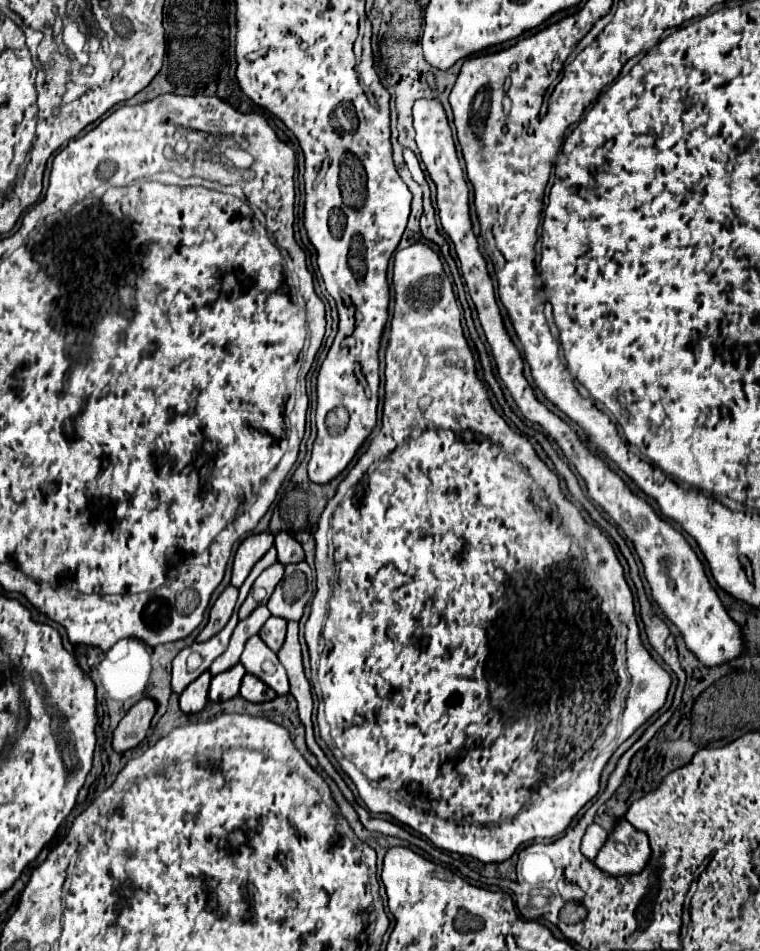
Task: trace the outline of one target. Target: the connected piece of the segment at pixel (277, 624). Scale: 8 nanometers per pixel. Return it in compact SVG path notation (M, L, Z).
M271 616L271 618L261 626L259 638L261 638L273 652L279 652L279 648L281 648L283 642L285 642L285 628L287 628L287 622L285 622L285 620Z

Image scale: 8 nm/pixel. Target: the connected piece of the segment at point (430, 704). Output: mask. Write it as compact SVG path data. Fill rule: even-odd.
M413 244L399 250L395 254L393 288L395 312L385 356L385 404L381 432L377 438L373 438L371 448L367 448L359 456L357 464L347 472L335 496L327 502L313 534L317 592L313 596L311 614L305 624L305 642L309 648L313 676L317 674L319 664L325 720L331 726L329 736L329 726L325 720L321 720L319 734L333 752L341 770L353 780L361 800L369 806L371 812L393 816L397 822L427 836L441 850L473 856L485 864L497 864L509 860L520 844L535 838L555 838L565 832L577 812L597 796L601 772L613 752L665 704L671 676L641 644L633 608L633 592L625 582L623 568L611 542L597 526L587 524L581 512L563 496L558 476L545 466L545 462L541 462L529 440L515 434L495 412L483 382L477 378L475 358L463 336L459 320L461 310L439 254L425 244ZM447 358L451 358L453 370L447 370ZM329 540L333 544L333 560L329 558ZM589 592L607 594L607 600L599 604L599 614L589 614L589 608L585 608L585 604L589 604Z

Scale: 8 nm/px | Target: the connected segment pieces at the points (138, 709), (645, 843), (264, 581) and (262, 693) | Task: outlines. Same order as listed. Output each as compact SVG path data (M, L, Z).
M149 698L139 700L119 722L113 732L113 748L117 752L125 752L135 748L145 736L151 726L151 718L155 714L155 702Z
M627 820L617 824L617 832L607 836L601 854L597 854L595 864L609 876L639 874L651 858L649 840L643 832L637 832Z
M275 562L271 568L267 568L267 570L265 570L257 580L255 580L255 586L265 588L267 596L271 596L271 594L273 594L273 590L275 590L275 586L279 584L281 576L283 576L283 566Z
M245 674L243 682L241 682L241 692L239 692L245 700L249 702L269 702L273 700L277 694L263 682L259 682L253 674Z

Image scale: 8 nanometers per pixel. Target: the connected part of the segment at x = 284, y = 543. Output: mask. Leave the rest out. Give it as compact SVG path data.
M279 532L275 536L275 548L277 548L277 562L281 562L283 566L303 562L305 558L301 544L295 540L291 532Z

